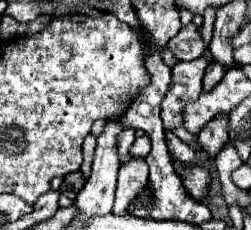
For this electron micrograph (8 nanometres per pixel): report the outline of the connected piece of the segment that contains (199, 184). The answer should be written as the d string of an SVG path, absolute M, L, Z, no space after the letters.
M175 162L175 168L181 174L181 180L187 188L187 192L191 194L191 198L195 200L203 200L207 196L207 186L209 186L209 172L205 168L183 168L181 162Z

